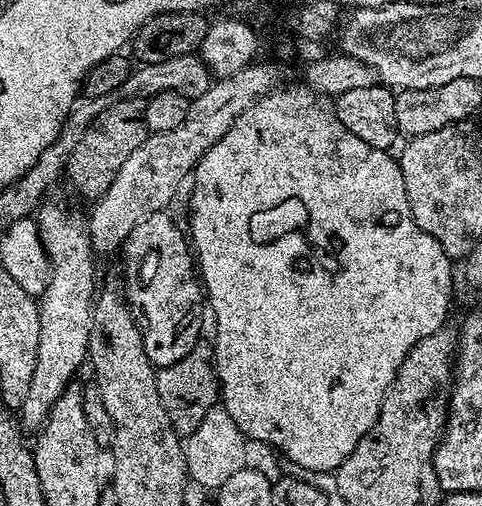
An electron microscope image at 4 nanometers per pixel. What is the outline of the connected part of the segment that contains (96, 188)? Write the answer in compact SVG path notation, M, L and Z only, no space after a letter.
M126 97L116 101L111 107L107 107L89 126L83 131L83 139L71 151L67 166L67 177L73 180L77 193L86 197L89 203L96 202L97 198L103 196L107 187L119 175L119 167L123 167L127 155L139 147L147 136L145 127L145 101L139 97Z

